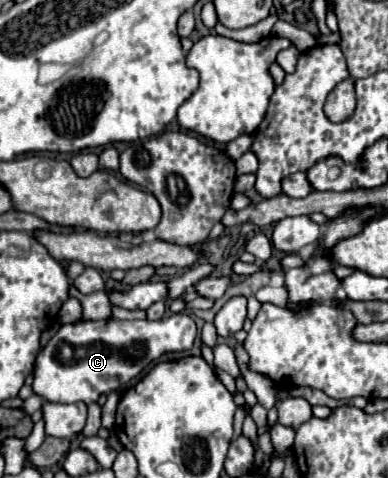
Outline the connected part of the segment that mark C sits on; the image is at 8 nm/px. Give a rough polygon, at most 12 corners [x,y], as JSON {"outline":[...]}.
{"outline":[[187,313],[77,321],[37,355],[33,391],[93,403],[197,339]]}

